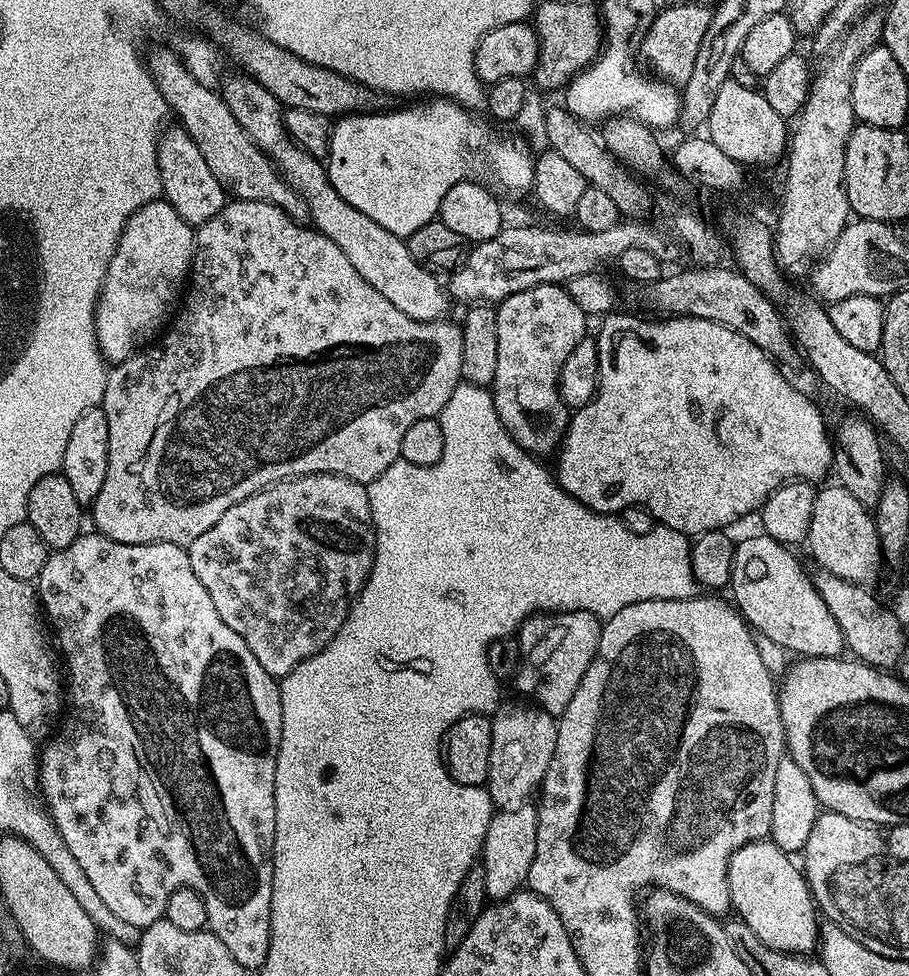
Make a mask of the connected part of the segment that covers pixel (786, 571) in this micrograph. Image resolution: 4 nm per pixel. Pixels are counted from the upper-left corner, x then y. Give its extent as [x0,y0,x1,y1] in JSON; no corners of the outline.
[730,534,845,658]

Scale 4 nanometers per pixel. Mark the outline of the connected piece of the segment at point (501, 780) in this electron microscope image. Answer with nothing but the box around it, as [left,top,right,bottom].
[486,702,559,812]

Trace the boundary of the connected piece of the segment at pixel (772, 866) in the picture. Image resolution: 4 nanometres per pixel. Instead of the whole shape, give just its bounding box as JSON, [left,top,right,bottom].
[728,839,819,954]

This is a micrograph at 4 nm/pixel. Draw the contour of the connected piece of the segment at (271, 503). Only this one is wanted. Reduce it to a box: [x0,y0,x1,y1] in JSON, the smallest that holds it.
[187,472,376,678]

